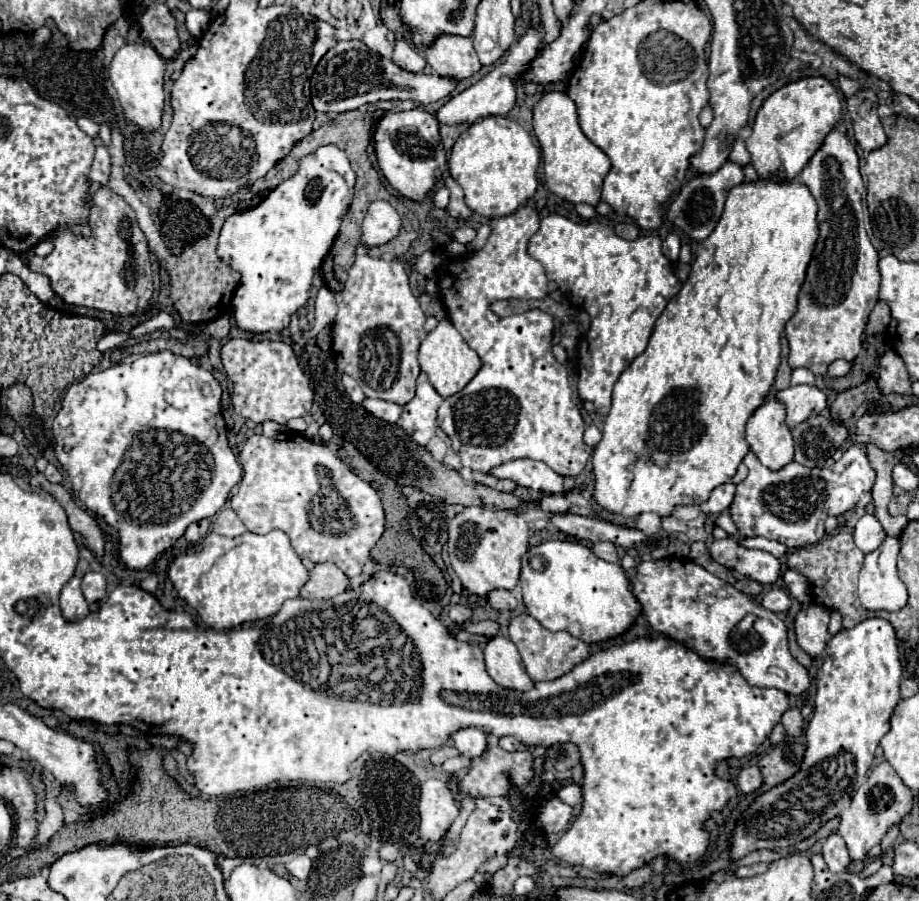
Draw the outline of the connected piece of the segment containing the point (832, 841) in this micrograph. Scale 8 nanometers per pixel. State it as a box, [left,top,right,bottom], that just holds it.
[822,833,850,873]

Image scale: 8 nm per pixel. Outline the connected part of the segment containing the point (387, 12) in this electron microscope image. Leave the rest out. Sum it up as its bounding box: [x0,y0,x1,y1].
[380,7,404,33]

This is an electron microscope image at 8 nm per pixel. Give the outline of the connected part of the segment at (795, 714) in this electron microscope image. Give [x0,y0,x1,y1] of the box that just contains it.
[782,709,804,737]

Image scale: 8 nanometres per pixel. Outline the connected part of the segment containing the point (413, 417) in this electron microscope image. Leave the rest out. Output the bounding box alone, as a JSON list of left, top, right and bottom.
[398,373,442,447]

